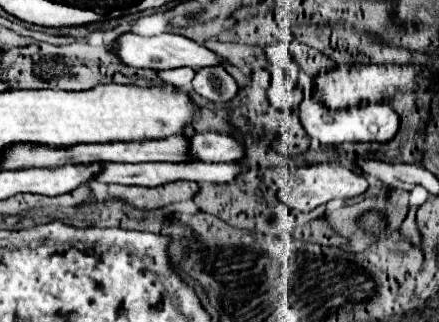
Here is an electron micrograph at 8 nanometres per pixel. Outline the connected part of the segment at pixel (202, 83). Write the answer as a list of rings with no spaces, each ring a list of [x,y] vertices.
[[[207,67],[207,69],[197,69],[193,77],[193,89],[215,103],[229,101],[237,93],[237,83],[235,79],[223,69],[223,67]]]

